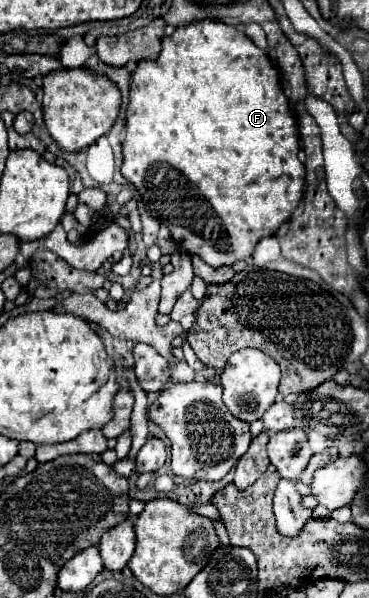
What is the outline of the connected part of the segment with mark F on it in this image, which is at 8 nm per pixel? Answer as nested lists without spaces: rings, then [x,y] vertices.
[[[201,20],[191,22],[189,26],[179,26],[171,36],[161,40],[161,54],[155,60],[141,60],[131,74],[129,86],[129,106],[125,114],[125,140],[123,140],[123,164],[121,174],[137,188],[145,210],[149,216],[165,224],[173,236],[173,240],[189,254],[199,254],[209,266],[219,268],[223,264],[233,264],[237,260],[245,260],[253,254],[253,246],[263,236],[275,234],[275,230],[289,220],[291,212],[299,206],[303,198],[305,184],[305,168],[299,160],[299,138],[295,128],[295,118],[289,112],[289,102],[279,84],[279,72],[269,62],[265,50],[255,46],[249,36],[241,36],[235,26],[217,22],[217,20]]]

